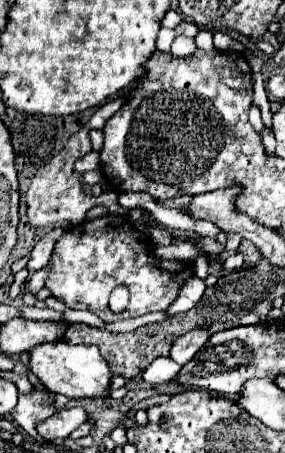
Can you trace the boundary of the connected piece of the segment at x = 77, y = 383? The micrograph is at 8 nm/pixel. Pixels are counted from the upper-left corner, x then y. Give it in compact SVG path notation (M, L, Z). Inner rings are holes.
M65 341L41 343L29 349L29 371L41 379L41 383L55 393L67 397L107 397L105 389L111 381L111 371L105 359L93 345L69 345Z

